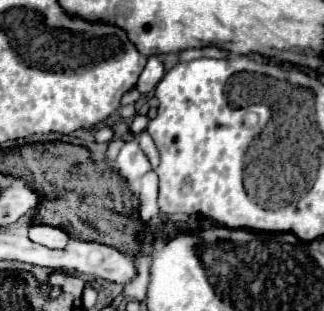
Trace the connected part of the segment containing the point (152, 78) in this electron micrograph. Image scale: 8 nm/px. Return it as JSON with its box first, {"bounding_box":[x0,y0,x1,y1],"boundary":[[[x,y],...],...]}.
{"bounding_box":[136,55,164,93],"boundary":[[[152,55],[152,57],[148,59],[148,63],[146,63],[146,67],[144,67],[142,75],[140,75],[140,79],[138,79],[136,89],[138,89],[140,93],[148,93],[148,91],[152,91],[152,89],[156,87],[156,83],[160,83],[162,77],[164,77],[164,65],[162,65],[160,57]]]}

